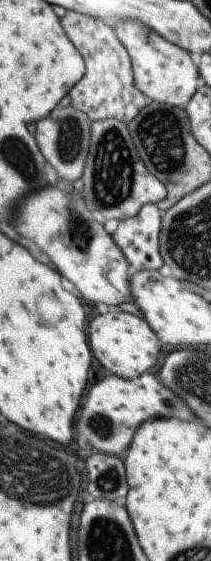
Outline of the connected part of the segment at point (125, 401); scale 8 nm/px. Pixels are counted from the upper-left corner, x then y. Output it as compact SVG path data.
M143 373L135 379L121 379L107 375L89 385L89 391L83 395L83 401L75 413L73 429L77 437L83 437L95 449L101 449L111 456L121 455L129 445L133 431L144 421L155 418L177 417L181 421L193 419L189 409L173 397L173 393L152 373Z

